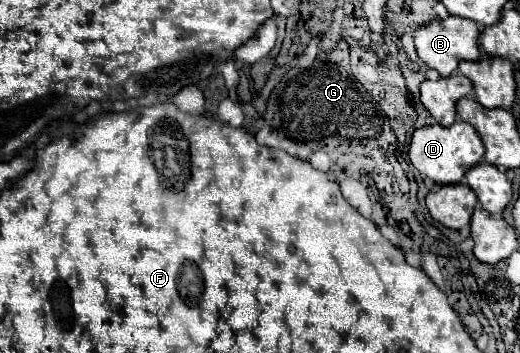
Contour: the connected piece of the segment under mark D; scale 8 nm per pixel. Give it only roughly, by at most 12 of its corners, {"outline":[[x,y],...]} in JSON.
{"outline":[[473,126],[413,132],[411,164],[439,186],[459,184],[483,160]]}

